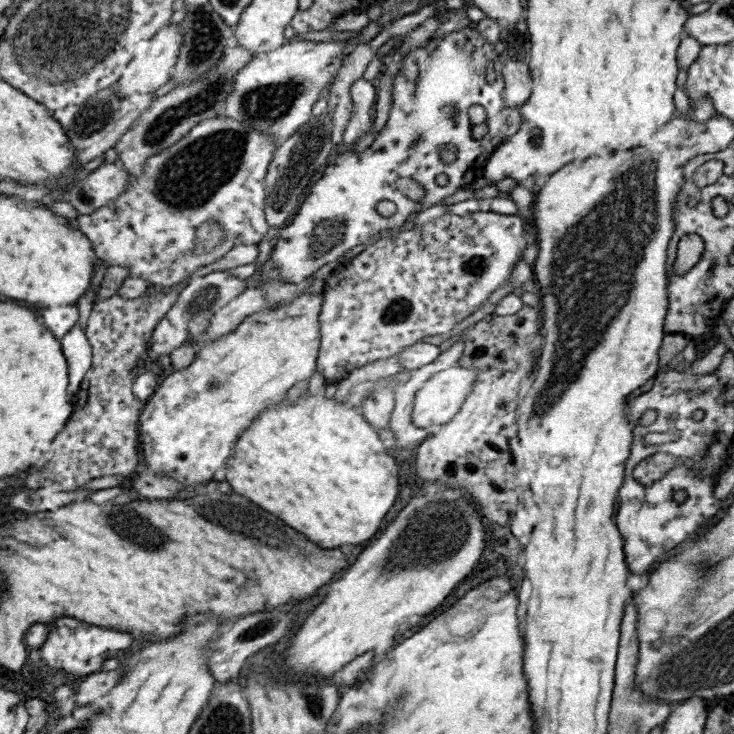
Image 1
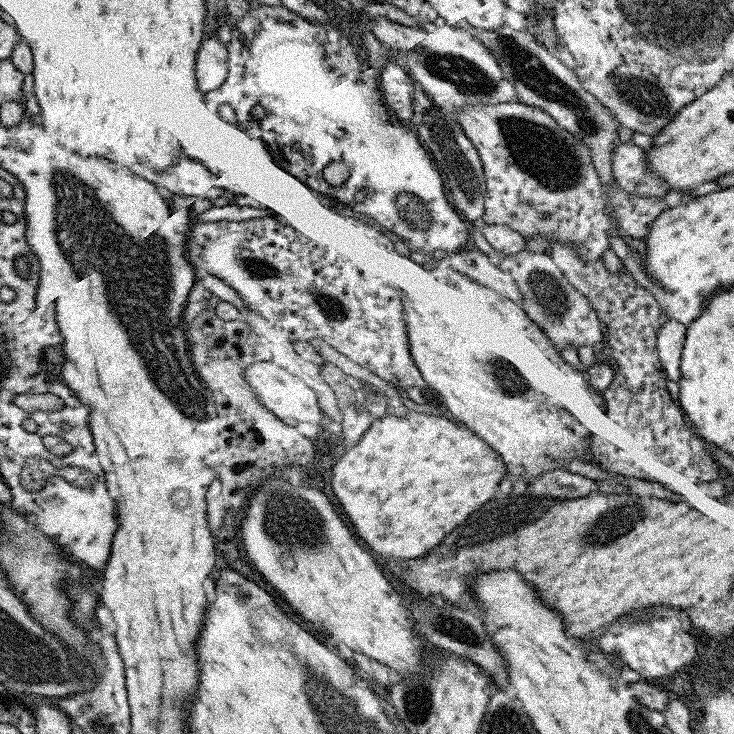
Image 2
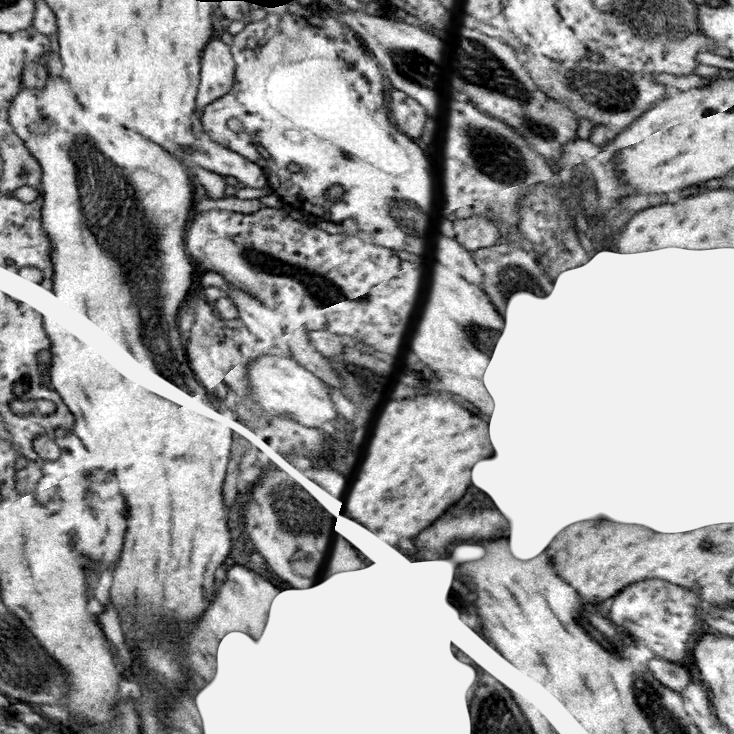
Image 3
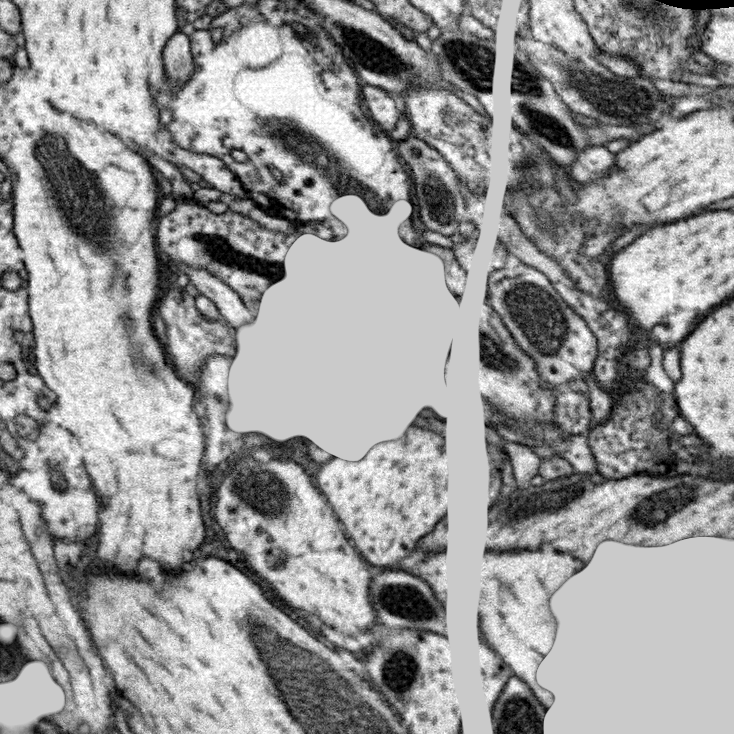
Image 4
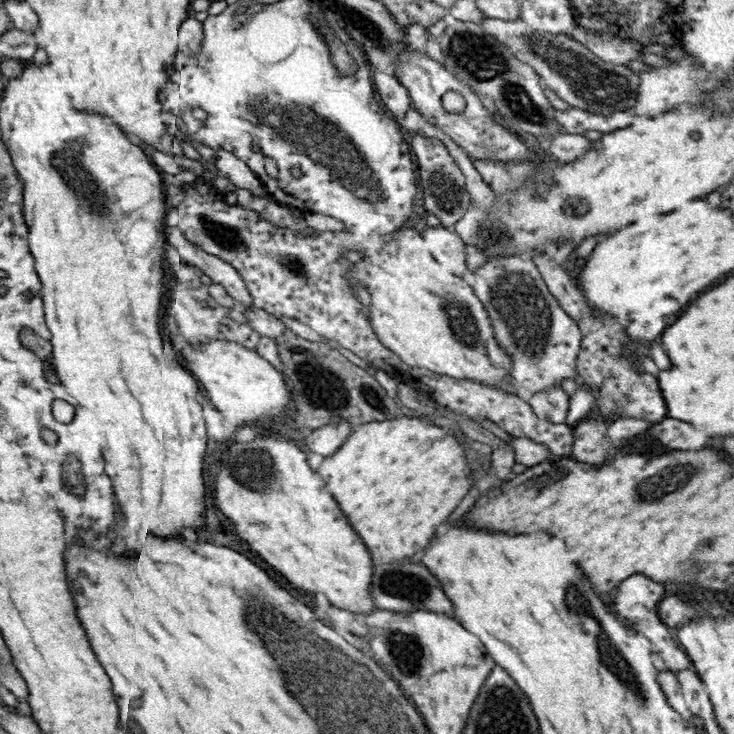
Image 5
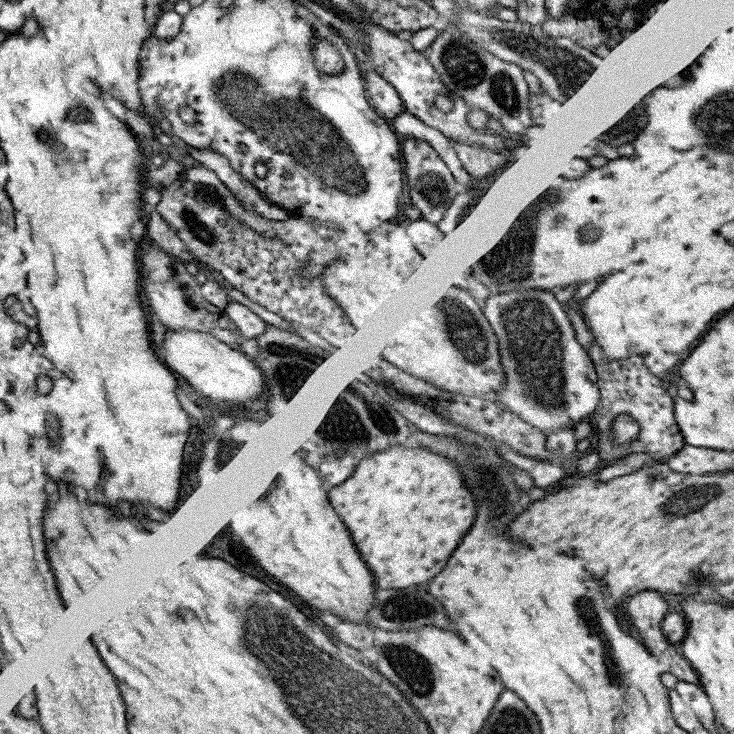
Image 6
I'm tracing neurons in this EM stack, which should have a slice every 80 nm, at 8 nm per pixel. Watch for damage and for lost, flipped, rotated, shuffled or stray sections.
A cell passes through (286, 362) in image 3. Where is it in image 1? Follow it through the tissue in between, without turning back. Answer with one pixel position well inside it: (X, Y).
(439, 398)

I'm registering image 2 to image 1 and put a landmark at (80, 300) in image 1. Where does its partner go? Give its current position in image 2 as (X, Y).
(671, 283)

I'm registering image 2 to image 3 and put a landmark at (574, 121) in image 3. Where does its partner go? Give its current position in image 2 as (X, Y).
(606, 118)

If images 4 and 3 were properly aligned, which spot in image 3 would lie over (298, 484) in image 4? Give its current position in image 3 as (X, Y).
(329, 480)

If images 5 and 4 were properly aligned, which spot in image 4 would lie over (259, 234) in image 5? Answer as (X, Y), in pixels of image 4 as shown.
(246, 244)

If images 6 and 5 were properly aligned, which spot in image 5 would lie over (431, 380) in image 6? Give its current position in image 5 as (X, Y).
(418, 357)

